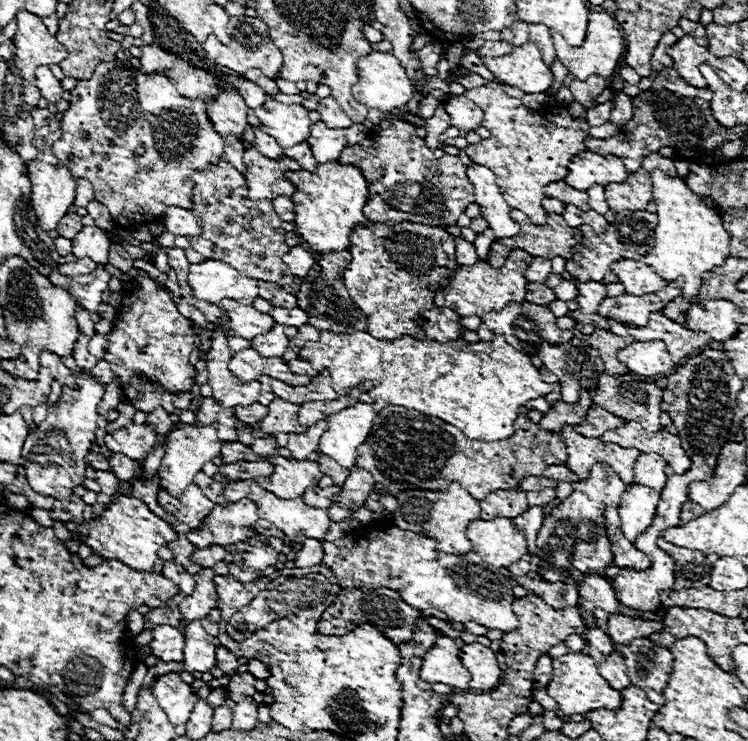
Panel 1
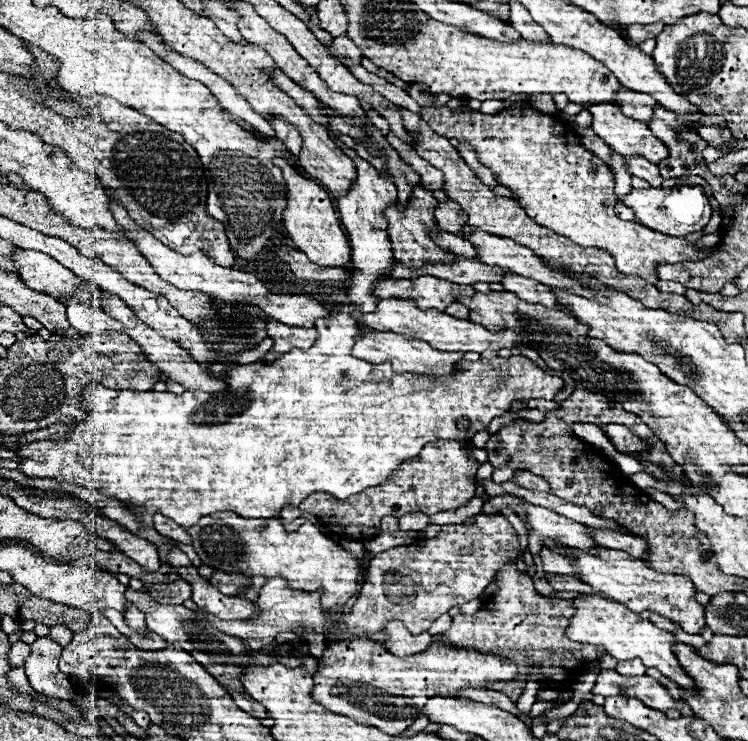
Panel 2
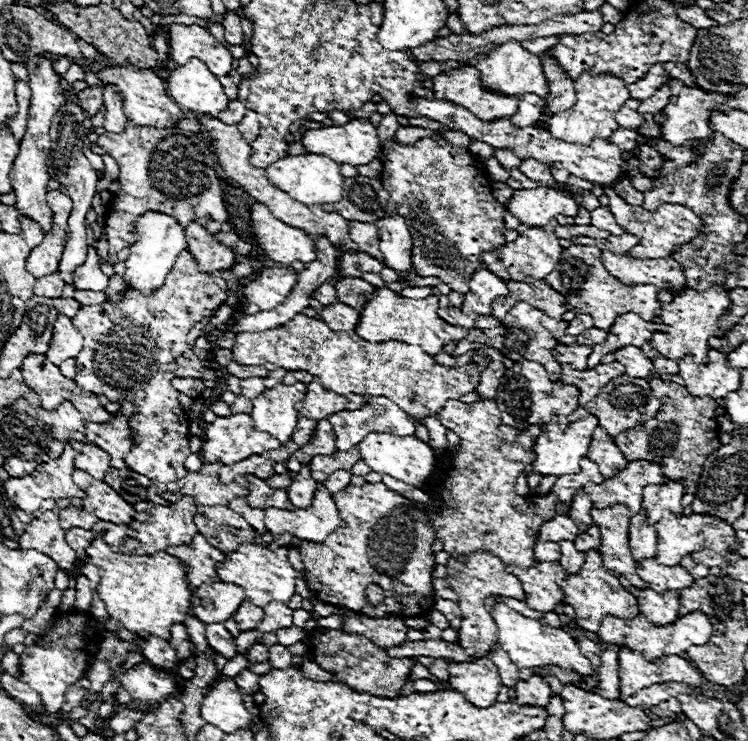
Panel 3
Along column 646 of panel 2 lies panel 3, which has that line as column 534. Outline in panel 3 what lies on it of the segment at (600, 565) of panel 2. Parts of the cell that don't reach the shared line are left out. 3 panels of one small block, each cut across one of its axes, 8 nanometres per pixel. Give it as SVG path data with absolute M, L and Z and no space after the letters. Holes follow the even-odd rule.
M536 562L536 566L522 570L518 566L508 566L526 592L526 604L538 612L554 612L554 608L564 600L564 592L558 586L566 578L566 572L558 562Z

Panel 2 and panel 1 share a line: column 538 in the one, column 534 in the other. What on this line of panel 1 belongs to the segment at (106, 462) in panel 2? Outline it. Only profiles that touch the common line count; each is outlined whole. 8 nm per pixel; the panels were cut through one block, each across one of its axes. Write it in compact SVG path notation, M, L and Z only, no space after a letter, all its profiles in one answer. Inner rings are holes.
M320 330L320 338L316 342L306 342L300 352L300 360L310 362L314 370L330 370L332 384L340 396L348 394L350 388L358 386L360 382L370 380L374 384L372 398L384 400L392 406L404 406L410 410L418 410L428 416L436 416L456 428L460 428L472 440L504 440L514 432L514 420L518 416L518 406L526 404L532 398L546 396L554 390L554 384L546 384L540 380L540 372L532 366L530 356L512 348L502 336L496 336L492 342L422 342L410 336L398 340L378 340L368 332L354 332L354 334L334 334L330 330Z

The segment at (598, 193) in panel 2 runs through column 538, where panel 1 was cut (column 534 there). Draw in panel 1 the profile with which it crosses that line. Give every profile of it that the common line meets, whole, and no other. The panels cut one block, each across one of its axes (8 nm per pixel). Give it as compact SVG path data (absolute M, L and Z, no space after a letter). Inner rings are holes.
M498 80L488 82L480 88L466 90L466 96L480 104L484 112L484 128L490 130L490 138L482 140L476 146L468 146L466 154L474 164L484 164L492 168L496 176L496 184L500 192L504 194L504 200L516 208L522 210L532 224L546 224L548 212L542 206L544 192L542 188L550 182L564 180L568 174L566 168L566 156L576 156L586 148L584 140L590 138L588 122L584 118L578 118L572 122L570 128L558 126L550 120L546 120L540 112L526 108L518 98L512 98L504 92L502 84ZM564 156L564 158L562 158Z

